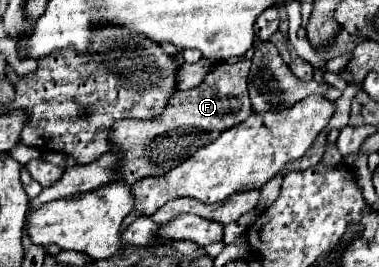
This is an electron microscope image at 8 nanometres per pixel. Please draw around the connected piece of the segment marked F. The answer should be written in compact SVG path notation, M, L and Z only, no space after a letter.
M243 60L237 64L227 64L221 62L217 64L199 86L185 90L185 92L175 92L169 100L169 104L165 106L165 112L153 120L119 120L111 126L111 146L113 150L119 154L123 154L123 160L119 160L119 168L117 172L121 174L121 178L127 184L135 184L141 178L147 176L161 176L167 174L169 170L173 170L175 166L179 166L181 162L185 162L189 156L193 156L201 146L211 144L221 132L225 132L227 128L243 122L249 114L251 114L251 102L249 102L249 94L247 94L247 74L249 74L249 66L251 62Z

